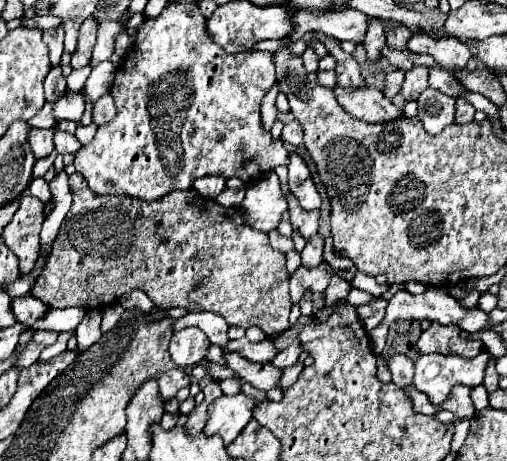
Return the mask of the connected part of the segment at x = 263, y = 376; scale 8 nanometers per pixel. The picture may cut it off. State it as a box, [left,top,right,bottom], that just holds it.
[225,351,283,391]

